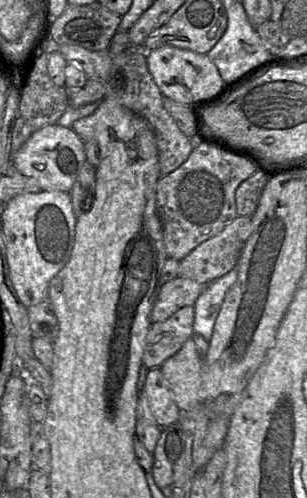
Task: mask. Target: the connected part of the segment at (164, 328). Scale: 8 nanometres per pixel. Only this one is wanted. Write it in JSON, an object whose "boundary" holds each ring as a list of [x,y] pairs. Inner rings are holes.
{"boundary":[[[185,306],[167,320],[152,323],[145,340],[143,366],[148,370],[160,368],[174,356],[194,334],[194,316],[194,307]]]}

